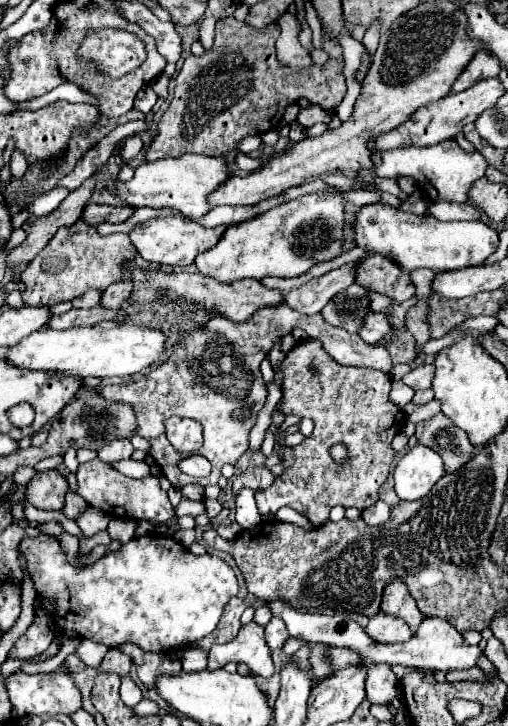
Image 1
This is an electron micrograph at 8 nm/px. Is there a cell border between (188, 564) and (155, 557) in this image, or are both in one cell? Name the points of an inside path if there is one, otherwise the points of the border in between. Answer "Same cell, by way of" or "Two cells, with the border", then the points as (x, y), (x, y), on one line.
Same cell, by way of (174, 580)

